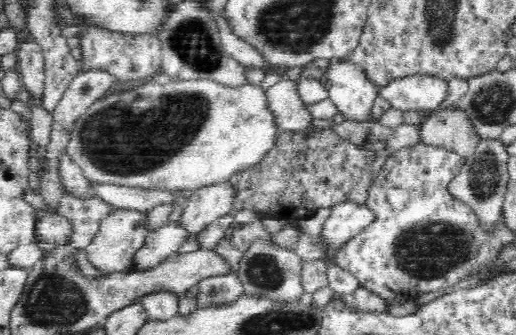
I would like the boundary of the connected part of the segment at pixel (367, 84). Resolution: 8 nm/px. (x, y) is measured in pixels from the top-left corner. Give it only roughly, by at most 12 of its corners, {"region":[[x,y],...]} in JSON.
{"region":[[332,60],[327,96],[346,120],[374,121],[378,86],[362,66]]}

